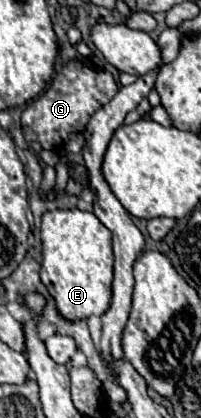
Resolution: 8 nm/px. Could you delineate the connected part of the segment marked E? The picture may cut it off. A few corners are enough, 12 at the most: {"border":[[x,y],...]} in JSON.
{"border":[[42,215],[40,279],[74,323],[112,301],[112,235]]}

